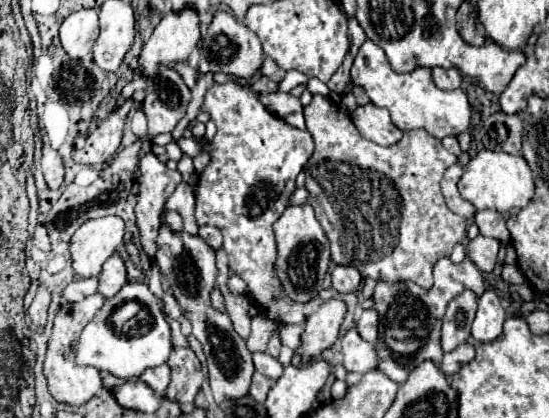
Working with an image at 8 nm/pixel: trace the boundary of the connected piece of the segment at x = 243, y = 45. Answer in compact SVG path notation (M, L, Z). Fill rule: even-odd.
M219 11L215 13L207 33L201 41L201 61L199 71L201 73L227 73L241 79L251 79L263 65L263 49L257 33L253 33L247 25L239 23L231 13Z

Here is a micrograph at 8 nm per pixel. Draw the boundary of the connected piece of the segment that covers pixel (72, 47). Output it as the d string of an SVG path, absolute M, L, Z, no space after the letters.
M81 9L65 17L59 29L59 39L71 59L83 59L91 53L97 33L97 9Z

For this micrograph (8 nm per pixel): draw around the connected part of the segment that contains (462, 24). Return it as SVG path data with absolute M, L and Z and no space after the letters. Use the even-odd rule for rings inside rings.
M465 1L457 11L457 29L459 29L459 35L463 37L463 41L467 41L469 45L485 45L485 37L477 29L475 7L469 1Z

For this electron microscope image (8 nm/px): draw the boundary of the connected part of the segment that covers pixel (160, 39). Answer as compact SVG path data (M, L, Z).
M185 7L181 13L167 11L161 23L155 27L151 39L143 45L139 55L141 71L153 77L157 67L165 67L171 61L185 61L193 47L199 43L199 25L199 13L195 9Z

